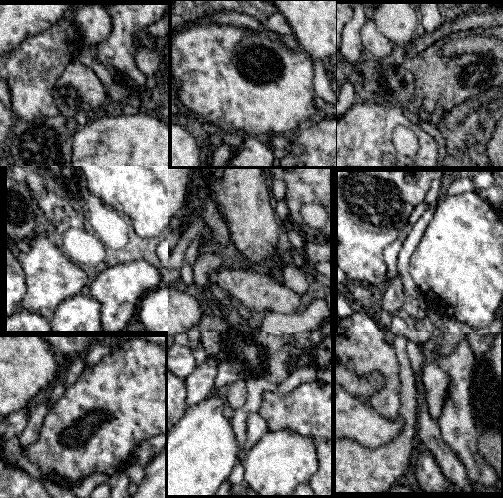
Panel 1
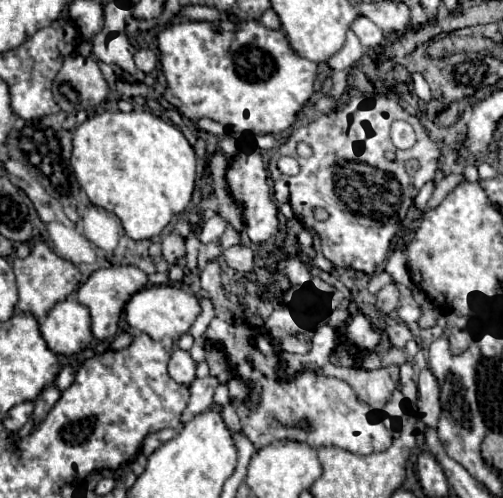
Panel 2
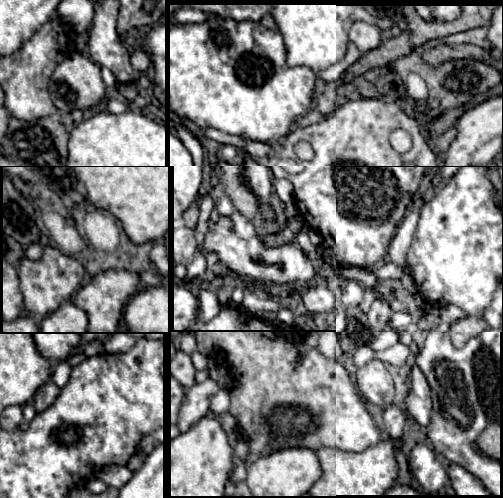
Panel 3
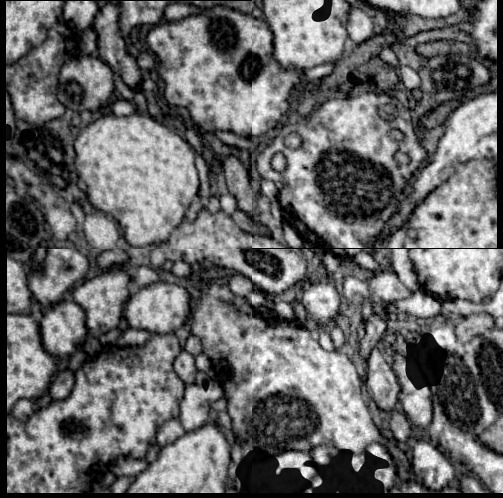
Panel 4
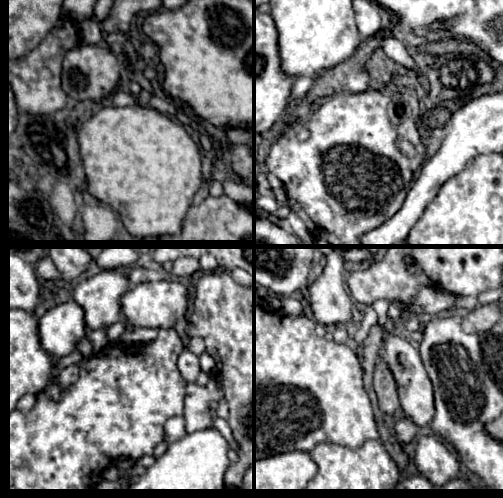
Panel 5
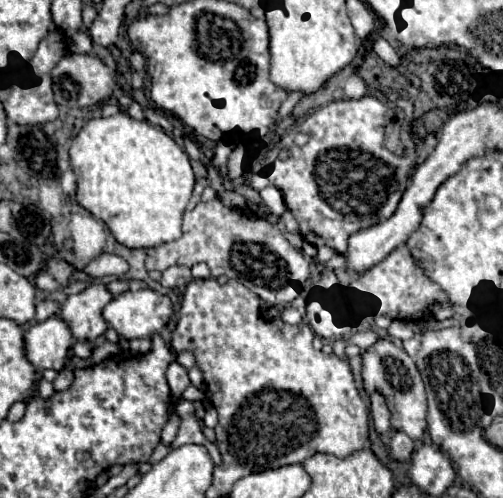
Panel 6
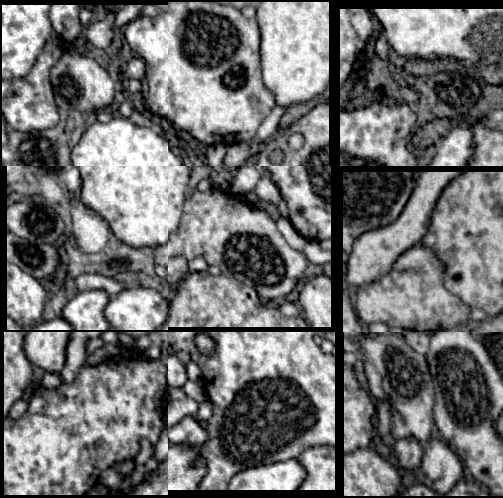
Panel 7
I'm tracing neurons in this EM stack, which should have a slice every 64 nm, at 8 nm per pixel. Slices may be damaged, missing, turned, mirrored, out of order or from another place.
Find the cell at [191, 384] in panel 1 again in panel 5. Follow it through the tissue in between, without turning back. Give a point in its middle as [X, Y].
[198, 408]

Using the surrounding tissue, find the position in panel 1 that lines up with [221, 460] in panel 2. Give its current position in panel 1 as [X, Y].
[216, 457]

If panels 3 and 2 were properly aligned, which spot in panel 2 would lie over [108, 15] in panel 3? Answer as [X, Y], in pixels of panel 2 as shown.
[112, 15]

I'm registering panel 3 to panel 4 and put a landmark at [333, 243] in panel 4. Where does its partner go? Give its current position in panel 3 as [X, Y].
[337, 244]

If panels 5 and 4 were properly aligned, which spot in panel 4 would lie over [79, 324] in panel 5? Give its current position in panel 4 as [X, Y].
[76, 327]

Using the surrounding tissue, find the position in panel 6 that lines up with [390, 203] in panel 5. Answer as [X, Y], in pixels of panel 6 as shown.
[386, 208]

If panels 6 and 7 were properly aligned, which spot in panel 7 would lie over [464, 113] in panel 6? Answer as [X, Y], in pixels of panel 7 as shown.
[468, 122]

